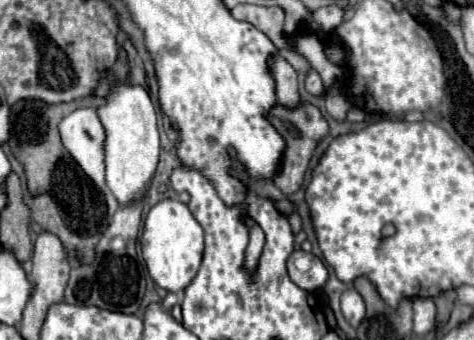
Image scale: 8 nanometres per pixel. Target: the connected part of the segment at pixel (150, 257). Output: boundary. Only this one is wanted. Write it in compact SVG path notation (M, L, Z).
M179 200L157 202L145 218L145 226L139 242L141 242L143 260L155 284L167 292L183 292L183 288L195 278L203 256L203 228L195 220L187 204Z

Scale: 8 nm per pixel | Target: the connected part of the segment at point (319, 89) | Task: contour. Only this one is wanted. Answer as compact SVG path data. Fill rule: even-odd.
M315 70L307 74L305 88L309 90L309 94L315 94L315 96L321 96L323 94L323 84L321 84L321 78L319 78L319 74Z

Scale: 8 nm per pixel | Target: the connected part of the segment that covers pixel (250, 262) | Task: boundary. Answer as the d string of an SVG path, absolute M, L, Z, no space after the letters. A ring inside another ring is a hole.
M247 220L247 224L249 224L249 234L251 234L251 240L249 240L249 246L247 246L247 252L245 252L245 264L247 264L247 268L249 268L249 270L253 270L253 268L257 266L259 256L261 256L265 236L263 236L263 230L261 230L255 222Z

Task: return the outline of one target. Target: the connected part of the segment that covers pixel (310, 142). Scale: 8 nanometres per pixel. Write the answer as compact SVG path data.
M299 102L295 108L287 108L283 104L275 104L269 112L267 112L267 120L271 122L271 126L283 136L285 140L285 152L281 156L281 170L273 176L273 184L283 192L283 194L293 194L299 190L299 186L303 184L303 176L307 170L307 164L311 160L313 148L317 146L317 142L327 134L329 126L327 120L321 116L321 112L307 102Z

